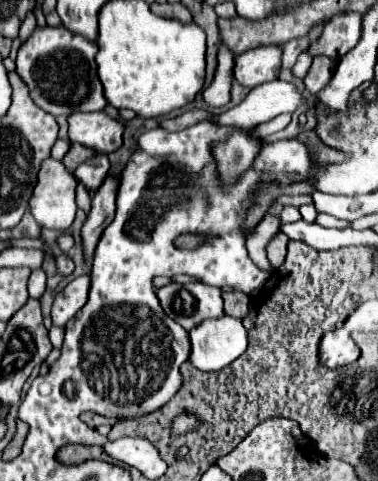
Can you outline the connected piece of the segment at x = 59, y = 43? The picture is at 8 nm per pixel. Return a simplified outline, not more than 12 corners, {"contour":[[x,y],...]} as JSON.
{"contour":[[36,27],[16,71],[54,117],[104,111],[96,43]]}

